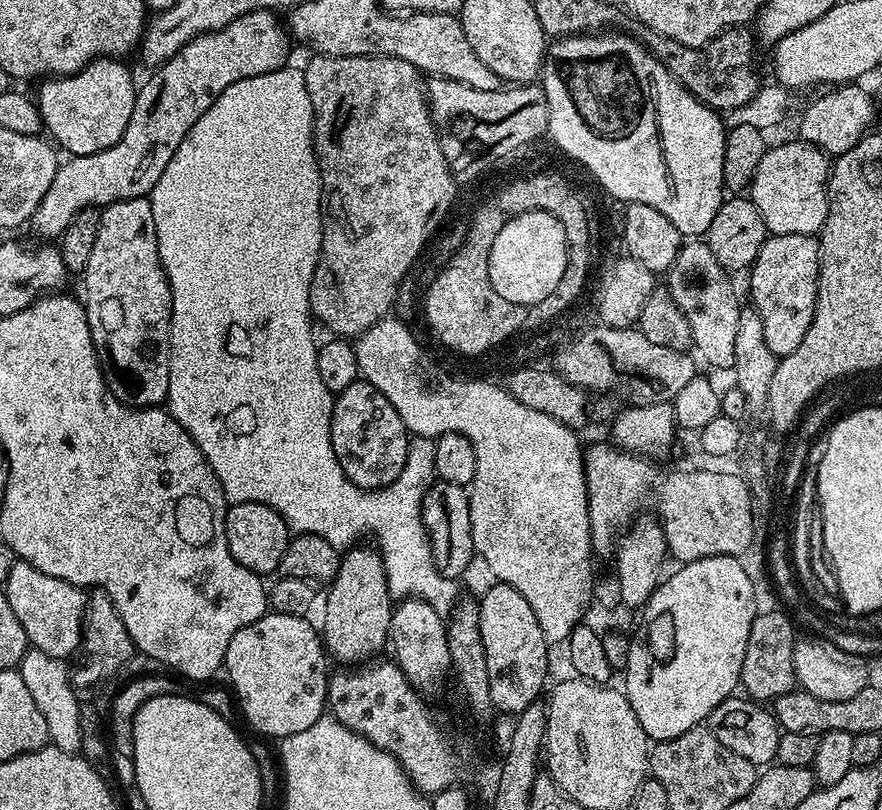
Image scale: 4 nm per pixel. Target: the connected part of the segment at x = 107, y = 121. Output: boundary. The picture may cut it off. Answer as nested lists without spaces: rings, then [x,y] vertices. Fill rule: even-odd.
[[[97,58],[72,76],[48,78],[39,85],[39,87],[41,86],[40,93],[35,93],[34,99],[36,105],[40,108],[47,135],[61,149],[64,147],[68,151],[67,155],[69,157],[98,154],[102,150],[117,144],[122,138],[122,134],[126,134],[130,114],[134,114],[138,84],[137,81],[132,81],[132,72],[124,63],[125,61],[120,58]]]

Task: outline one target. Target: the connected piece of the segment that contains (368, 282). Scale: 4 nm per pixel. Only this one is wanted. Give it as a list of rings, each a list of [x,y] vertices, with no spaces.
[[[319,54],[311,57],[313,60],[308,65],[303,65],[302,71],[304,81],[306,82],[306,90],[310,94],[310,102],[312,103],[312,145],[316,148],[316,161],[320,167],[320,182],[322,185],[322,215],[324,218],[324,237],[322,238],[322,246],[320,247],[320,261],[312,275],[312,285],[310,286],[310,312],[317,321],[320,320],[329,328],[331,335],[336,338],[355,338],[363,334],[370,326],[374,326],[379,320],[385,319],[393,311],[396,303],[396,296],[400,293],[400,284],[404,280],[401,277],[401,272],[407,267],[412,266],[412,256],[416,255],[417,248],[423,244],[424,237],[428,236],[435,227],[436,221],[443,215],[446,207],[448,207],[449,197],[452,196],[452,184],[448,178],[447,172],[444,169],[444,161],[440,156],[440,150],[436,145],[436,135],[432,134],[431,124],[428,124],[428,102],[426,99],[426,84],[422,79],[422,74],[414,66],[410,66],[410,62],[402,62],[402,58],[394,58],[393,56],[322,56]]]

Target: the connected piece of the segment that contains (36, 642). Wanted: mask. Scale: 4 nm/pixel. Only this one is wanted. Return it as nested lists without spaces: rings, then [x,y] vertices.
[[[17,560],[14,566],[10,566],[10,574],[2,582],[2,590],[10,602],[10,610],[14,610],[14,618],[22,622],[22,630],[26,630],[26,638],[31,647],[42,650],[42,654],[50,654],[50,658],[63,661],[67,661],[68,656],[75,657],[79,653],[80,640],[84,637],[84,607],[88,604],[85,589],[62,578],[50,578],[50,574],[42,574],[42,570],[30,566],[24,560]]]

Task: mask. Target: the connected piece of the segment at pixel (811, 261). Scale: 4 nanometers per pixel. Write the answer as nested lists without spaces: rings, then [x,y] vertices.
[[[806,234],[769,235],[764,241],[758,258],[753,262],[748,280],[752,291],[751,303],[762,318],[762,331],[766,334],[766,346],[776,357],[794,354],[816,309],[818,278],[820,277],[820,242],[816,236]]]

